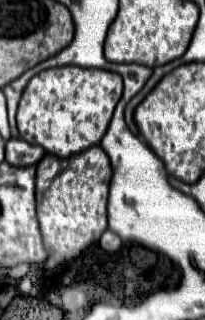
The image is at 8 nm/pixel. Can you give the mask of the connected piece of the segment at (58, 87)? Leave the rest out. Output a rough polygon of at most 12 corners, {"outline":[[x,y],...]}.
{"outline":[[57,66],[19,100],[19,136],[67,158],[101,142],[123,80]]}

